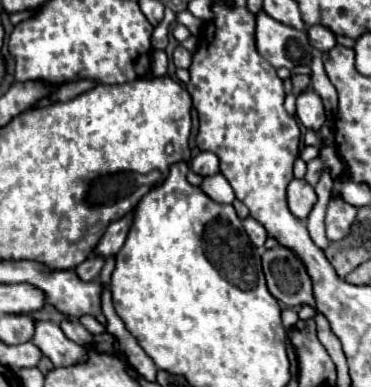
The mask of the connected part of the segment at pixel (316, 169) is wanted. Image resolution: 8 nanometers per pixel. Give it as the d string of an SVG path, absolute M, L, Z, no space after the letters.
M319 157L317 159L313 159L313 161L309 161L307 163L307 175L305 175L305 181L307 183L311 183L311 185L315 185L317 181L319 181L319 177L321 177L321 173L323 173L323 161L319 161Z

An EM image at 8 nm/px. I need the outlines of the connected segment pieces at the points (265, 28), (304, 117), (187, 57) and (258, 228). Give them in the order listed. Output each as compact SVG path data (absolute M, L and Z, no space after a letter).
M265 11L257 13L255 47L277 69L287 67L293 71L299 65L311 65L313 57L307 33L275 21Z
M305 89L301 95L297 95L297 119L313 131L319 131L325 123L323 101L313 89Z
M177 47L175 53L173 53L173 63L175 63L175 67L189 69L189 65L191 65L191 53L187 49L183 49L183 47Z
M247 217L247 219L243 219L243 229L255 247L263 247L263 243L267 239L267 231L259 221L255 221L253 217Z

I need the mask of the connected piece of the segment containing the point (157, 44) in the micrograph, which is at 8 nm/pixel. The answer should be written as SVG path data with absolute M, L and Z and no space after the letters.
M169 9L165 11L165 19L153 29L153 33L151 33L151 47L155 49L155 51L159 51L159 49L165 49L167 47L167 33L169 33L169 25L175 21L175 13L171 13Z

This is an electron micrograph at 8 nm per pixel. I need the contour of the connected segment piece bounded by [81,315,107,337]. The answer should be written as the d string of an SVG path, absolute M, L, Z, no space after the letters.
M85 315L85 317L81 317L81 325L95 337L95 335L101 335L101 333L107 333L107 329L99 323L99 321L95 321L93 317L89 317L89 315Z

